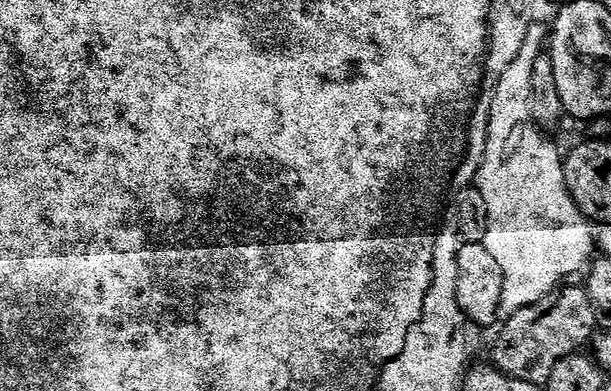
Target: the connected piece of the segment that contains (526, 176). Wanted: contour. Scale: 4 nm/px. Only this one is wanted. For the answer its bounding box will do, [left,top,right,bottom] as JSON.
[474,24,594,319]

